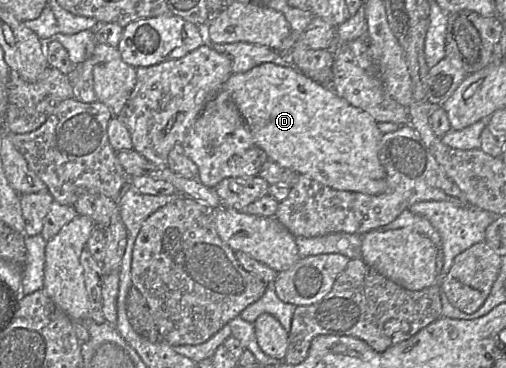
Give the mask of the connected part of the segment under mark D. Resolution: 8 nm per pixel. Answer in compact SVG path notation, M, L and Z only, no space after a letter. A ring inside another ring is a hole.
M263 63L244 73L232 73L219 92L227 91L236 104L255 143L279 166L335 190L378 195L387 188L386 172L378 158L382 136L377 122L350 105L330 87L312 80L293 65Z

